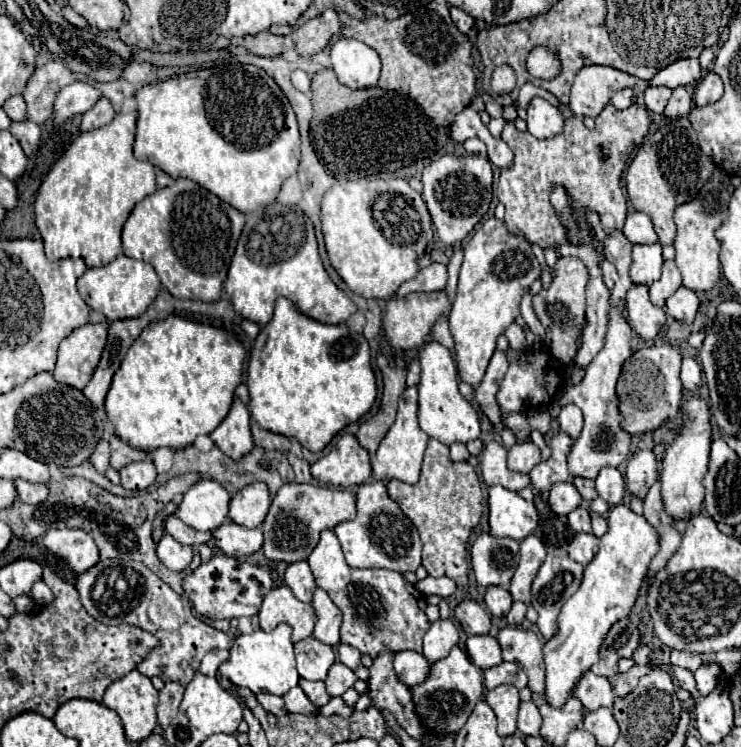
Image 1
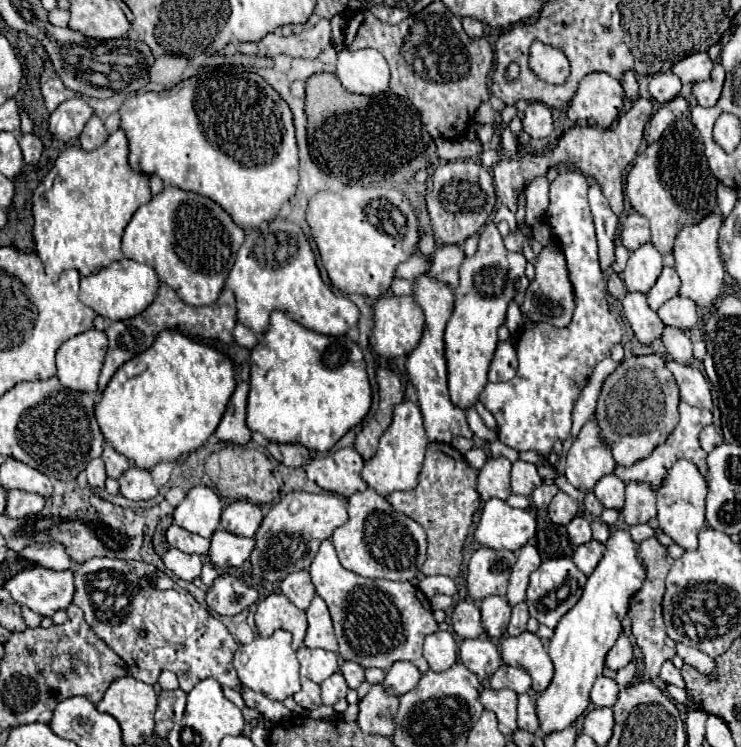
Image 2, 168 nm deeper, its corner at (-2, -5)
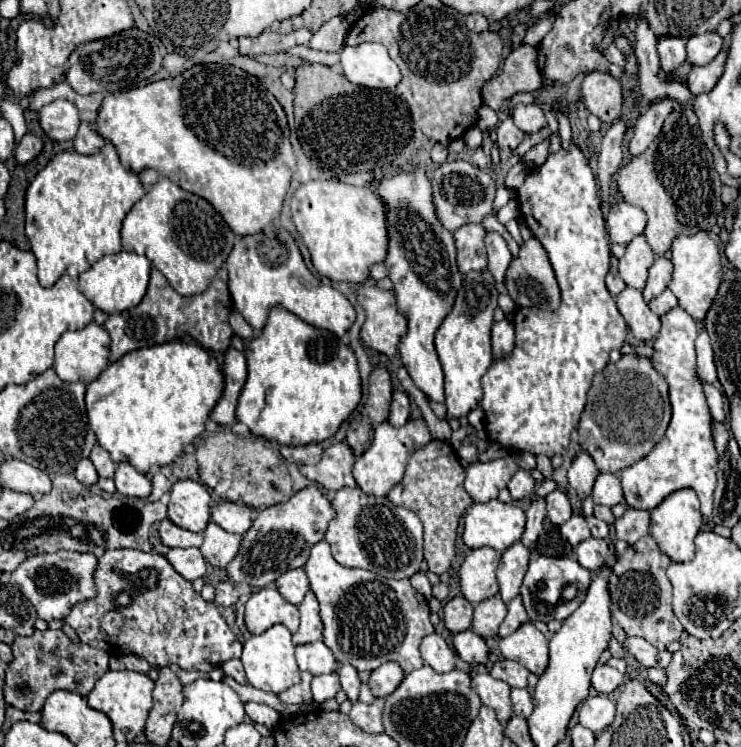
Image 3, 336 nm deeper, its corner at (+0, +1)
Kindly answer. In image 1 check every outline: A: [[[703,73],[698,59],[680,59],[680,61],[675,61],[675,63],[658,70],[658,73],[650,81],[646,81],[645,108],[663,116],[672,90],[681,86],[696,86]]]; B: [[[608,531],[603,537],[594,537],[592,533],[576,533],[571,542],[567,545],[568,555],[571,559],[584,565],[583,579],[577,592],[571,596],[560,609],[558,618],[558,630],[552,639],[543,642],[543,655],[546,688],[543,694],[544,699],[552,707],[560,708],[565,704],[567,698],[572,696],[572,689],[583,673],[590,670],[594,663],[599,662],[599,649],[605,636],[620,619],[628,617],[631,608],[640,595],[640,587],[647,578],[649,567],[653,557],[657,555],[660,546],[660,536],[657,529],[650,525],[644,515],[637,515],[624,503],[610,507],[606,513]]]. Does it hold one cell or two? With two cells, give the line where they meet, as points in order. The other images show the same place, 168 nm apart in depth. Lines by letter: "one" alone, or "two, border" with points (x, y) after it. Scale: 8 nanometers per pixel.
A: two, border (647, 86), (664, 85), (672, 89)
B: two, border (599, 538), (597, 550), (585, 566)

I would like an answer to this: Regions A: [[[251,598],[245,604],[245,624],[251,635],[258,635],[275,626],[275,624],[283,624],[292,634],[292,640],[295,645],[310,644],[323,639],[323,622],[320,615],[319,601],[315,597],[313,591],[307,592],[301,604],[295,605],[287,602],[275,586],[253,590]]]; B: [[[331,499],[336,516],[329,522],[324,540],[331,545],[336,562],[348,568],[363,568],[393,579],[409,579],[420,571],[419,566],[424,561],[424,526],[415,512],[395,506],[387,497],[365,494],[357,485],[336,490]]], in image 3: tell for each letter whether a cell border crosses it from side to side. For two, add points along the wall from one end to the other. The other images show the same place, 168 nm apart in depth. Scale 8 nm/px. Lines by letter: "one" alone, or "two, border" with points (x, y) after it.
A: two, border (298, 605), (299, 625), (292, 635)
B: one

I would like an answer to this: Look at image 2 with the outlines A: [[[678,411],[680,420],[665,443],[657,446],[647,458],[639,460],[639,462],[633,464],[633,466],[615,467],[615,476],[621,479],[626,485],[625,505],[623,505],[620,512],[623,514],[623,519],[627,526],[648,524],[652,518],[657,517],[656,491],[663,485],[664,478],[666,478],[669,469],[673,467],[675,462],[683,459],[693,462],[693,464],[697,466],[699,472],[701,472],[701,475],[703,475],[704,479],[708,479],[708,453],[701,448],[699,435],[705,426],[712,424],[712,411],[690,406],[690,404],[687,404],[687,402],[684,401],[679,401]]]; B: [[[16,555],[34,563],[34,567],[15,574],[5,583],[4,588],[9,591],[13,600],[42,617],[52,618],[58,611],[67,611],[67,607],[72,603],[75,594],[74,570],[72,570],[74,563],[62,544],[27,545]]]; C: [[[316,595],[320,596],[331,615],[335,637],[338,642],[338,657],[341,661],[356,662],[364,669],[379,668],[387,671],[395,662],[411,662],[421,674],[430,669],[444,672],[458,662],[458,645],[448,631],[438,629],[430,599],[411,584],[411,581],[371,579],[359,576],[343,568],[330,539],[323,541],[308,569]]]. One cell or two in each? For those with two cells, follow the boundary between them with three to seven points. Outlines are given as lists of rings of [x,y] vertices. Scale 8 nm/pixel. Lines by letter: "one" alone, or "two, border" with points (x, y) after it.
A: two, border (625, 484), (631, 481), (645, 482), (655, 491)
B: two, border (34, 565), (39, 564), (57, 570), (71, 569)
C: two, border (438, 629), (430, 633), (423, 640), (422, 656), (427, 662), (429, 669)

